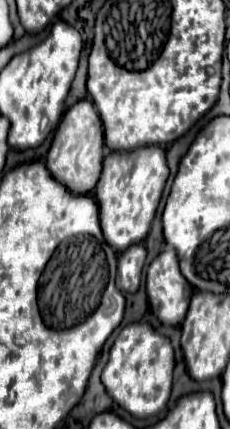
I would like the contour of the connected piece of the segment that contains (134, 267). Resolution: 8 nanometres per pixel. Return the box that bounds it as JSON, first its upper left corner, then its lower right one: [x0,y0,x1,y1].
[118,244,146,292]

